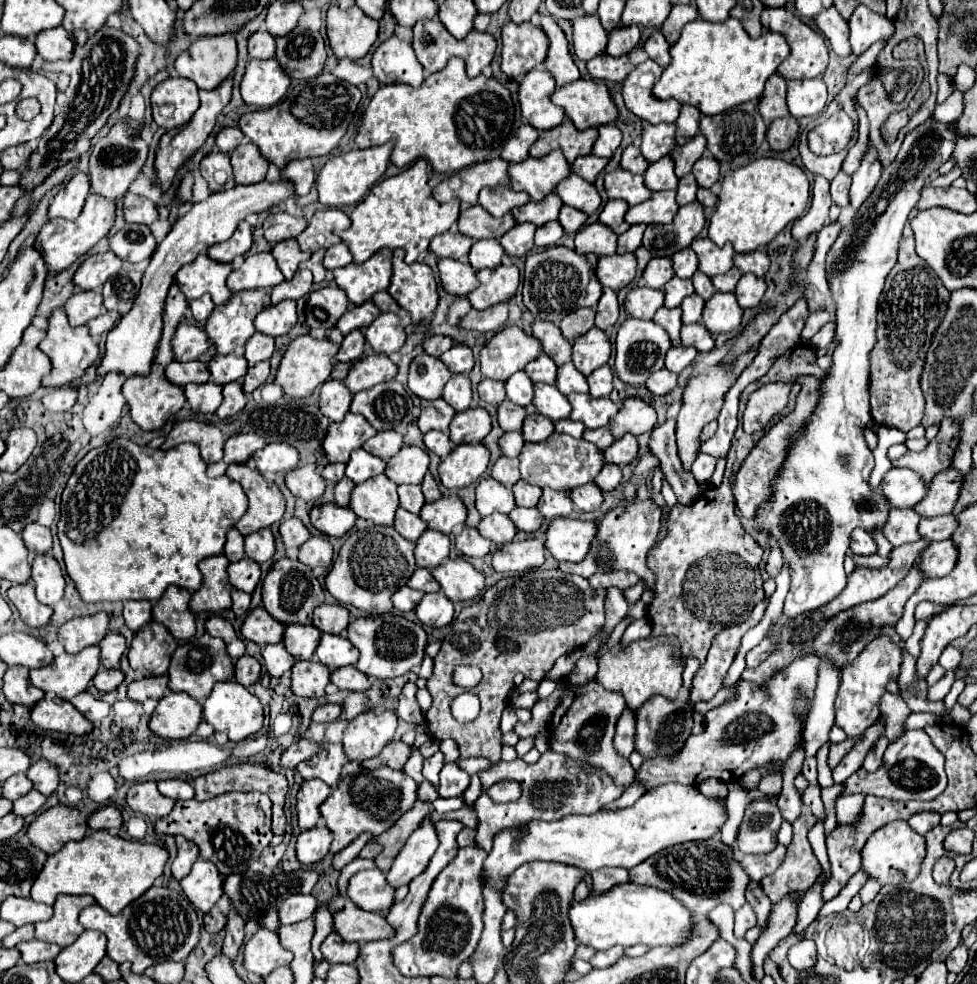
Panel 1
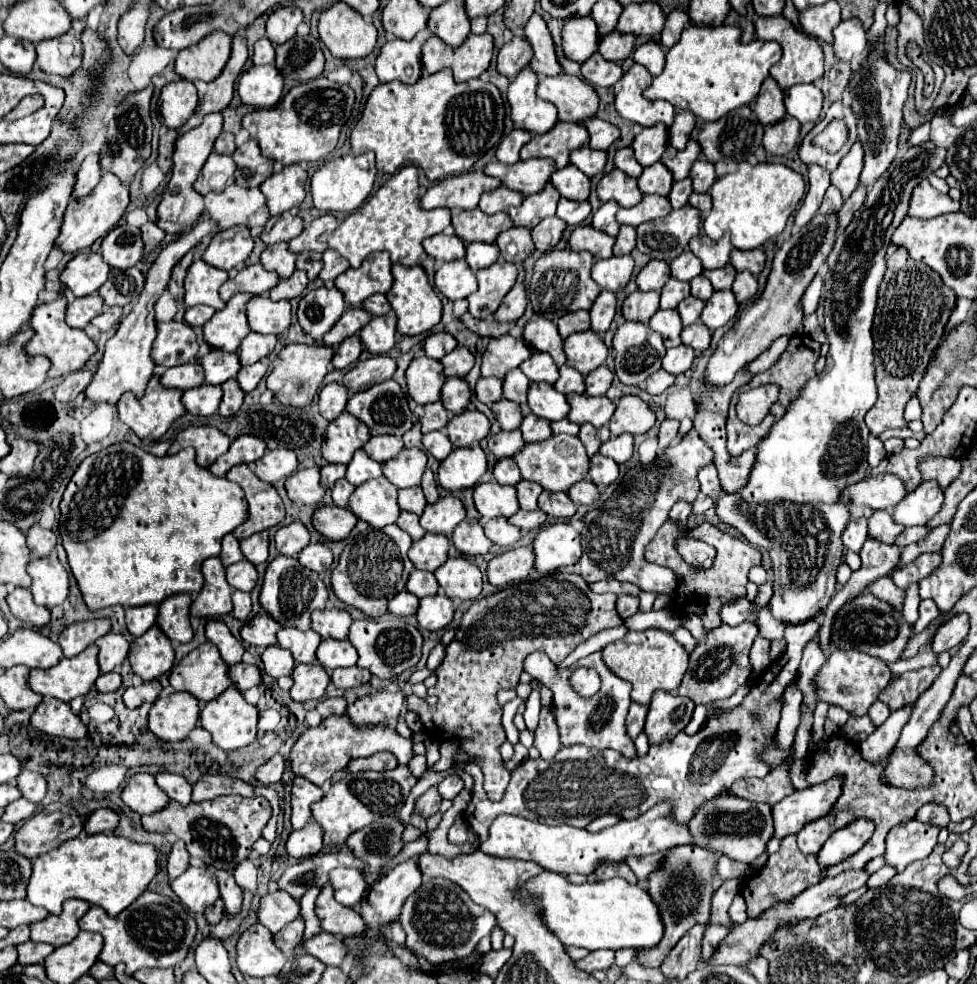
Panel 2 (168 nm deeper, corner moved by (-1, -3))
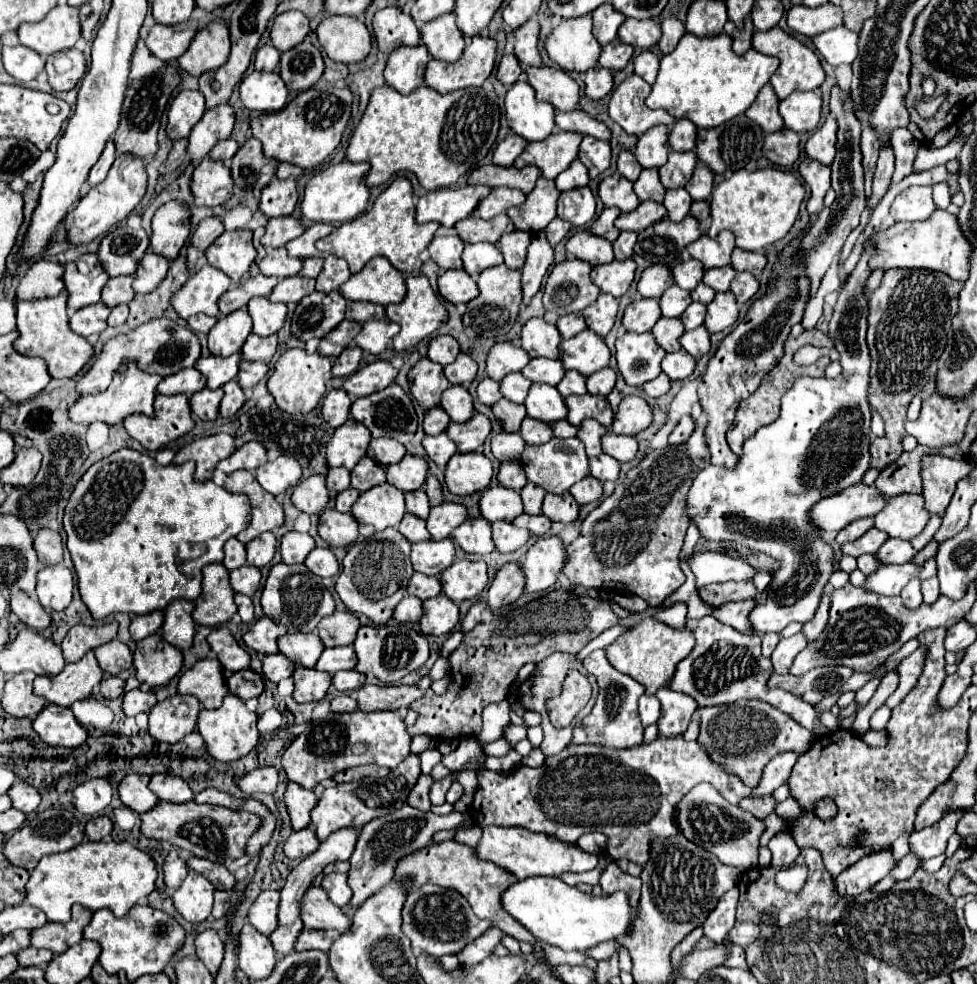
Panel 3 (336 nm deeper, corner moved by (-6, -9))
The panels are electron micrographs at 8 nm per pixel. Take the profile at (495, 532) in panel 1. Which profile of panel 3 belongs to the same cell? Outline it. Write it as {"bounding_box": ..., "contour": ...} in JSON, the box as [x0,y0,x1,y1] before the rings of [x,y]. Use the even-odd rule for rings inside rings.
{"bounding_box":[493,521,529,553],"contour":[[[495,521],[493,525],[493,543],[497,547],[497,551],[501,553],[513,553],[519,547],[523,547],[529,539],[529,531],[527,529],[519,529],[513,523],[507,521]]]}

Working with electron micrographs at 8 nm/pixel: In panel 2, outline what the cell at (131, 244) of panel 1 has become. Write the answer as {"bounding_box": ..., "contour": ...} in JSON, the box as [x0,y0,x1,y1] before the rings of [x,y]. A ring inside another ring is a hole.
{"bounding_box":[100,225,142,269],"contour":[[[118,225],[114,227],[100,245],[102,259],[114,269],[128,269],[140,261],[142,255],[142,235],[138,227]]]}

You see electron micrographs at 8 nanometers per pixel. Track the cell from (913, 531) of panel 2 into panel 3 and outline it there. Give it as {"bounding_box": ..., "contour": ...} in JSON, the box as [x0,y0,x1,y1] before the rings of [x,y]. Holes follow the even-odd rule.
{"bounding_box":[877,539,915,563],"contour":[[[889,539],[885,541],[883,549],[877,553],[877,557],[883,561],[883,563],[907,563],[915,557],[915,549],[913,545],[909,545],[909,541],[903,541],[903,539]]]}

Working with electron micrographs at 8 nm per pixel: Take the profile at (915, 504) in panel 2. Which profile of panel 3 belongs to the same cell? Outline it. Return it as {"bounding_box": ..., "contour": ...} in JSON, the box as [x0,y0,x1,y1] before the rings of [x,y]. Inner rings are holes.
{"bounding_box":[875,495,929,539],"contour":[[[899,495],[891,497],[883,513],[875,517],[875,527],[897,539],[913,539],[929,519],[923,495]]]}

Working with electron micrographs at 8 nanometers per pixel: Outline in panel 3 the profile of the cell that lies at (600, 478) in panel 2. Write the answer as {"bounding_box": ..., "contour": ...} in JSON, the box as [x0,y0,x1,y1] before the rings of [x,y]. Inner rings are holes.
{"bounding_box":[589,453,619,481],"contour":[[[601,453],[599,457],[589,459],[591,475],[599,481],[617,481],[619,477],[619,461],[615,461],[611,455]]]}

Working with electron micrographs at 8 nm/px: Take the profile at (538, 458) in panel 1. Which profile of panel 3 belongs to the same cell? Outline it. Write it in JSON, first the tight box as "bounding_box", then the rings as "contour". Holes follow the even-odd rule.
{"bounding_box":[521,437,589,493],"contour":[[[553,437],[549,443],[537,445],[537,447],[525,447],[525,451],[521,453],[521,465],[525,469],[525,475],[531,483],[543,487],[547,493],[565,493],[571,489],[571,485],[579,483],[581,479],[585,479],[589,475],[589,459],[585,453],[585,445],[577,439],[557,439]]]}

